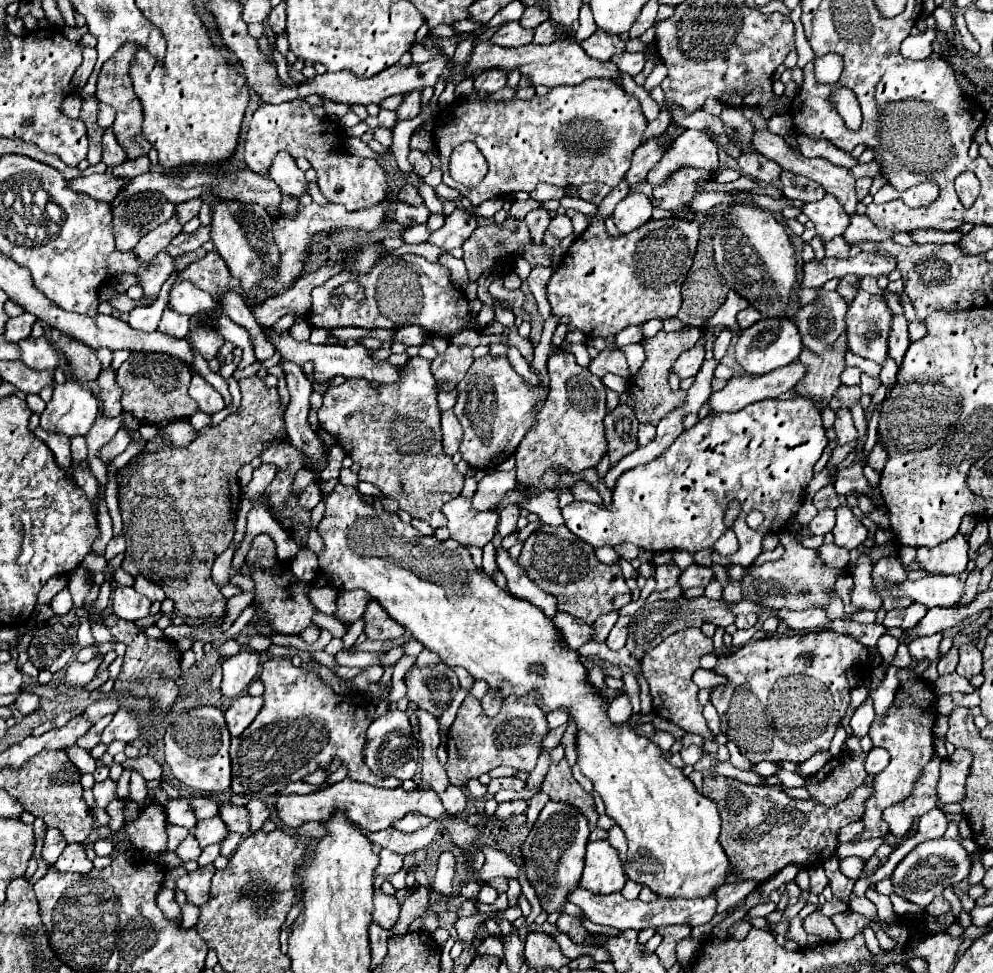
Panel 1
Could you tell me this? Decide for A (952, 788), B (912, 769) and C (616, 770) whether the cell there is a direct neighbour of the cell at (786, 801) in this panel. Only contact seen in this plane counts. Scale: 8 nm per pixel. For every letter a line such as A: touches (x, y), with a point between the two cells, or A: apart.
A: apart
B: touches (868, 800)
C: touches (719, 832)

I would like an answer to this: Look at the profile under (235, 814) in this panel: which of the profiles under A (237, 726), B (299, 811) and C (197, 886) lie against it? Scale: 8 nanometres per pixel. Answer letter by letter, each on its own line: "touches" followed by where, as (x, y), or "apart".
A: apart
B: apart
C: apart

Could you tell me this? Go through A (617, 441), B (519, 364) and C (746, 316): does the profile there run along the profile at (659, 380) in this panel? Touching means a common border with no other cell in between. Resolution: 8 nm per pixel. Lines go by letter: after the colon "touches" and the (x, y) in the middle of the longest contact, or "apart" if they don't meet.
A: touches (632, 412)
B: apart
C: apart

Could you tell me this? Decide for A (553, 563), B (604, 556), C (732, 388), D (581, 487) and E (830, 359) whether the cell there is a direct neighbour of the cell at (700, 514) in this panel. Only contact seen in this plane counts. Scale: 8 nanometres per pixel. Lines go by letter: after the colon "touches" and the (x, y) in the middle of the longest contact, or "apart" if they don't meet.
A: touches (579, 537)
B: touches (603, 546)
C: touches (746, 405)
D: touches (588, 501)
E: touches (815, 404)

